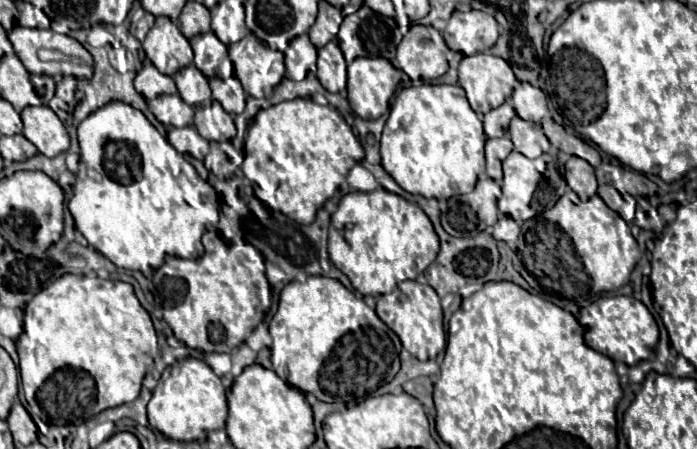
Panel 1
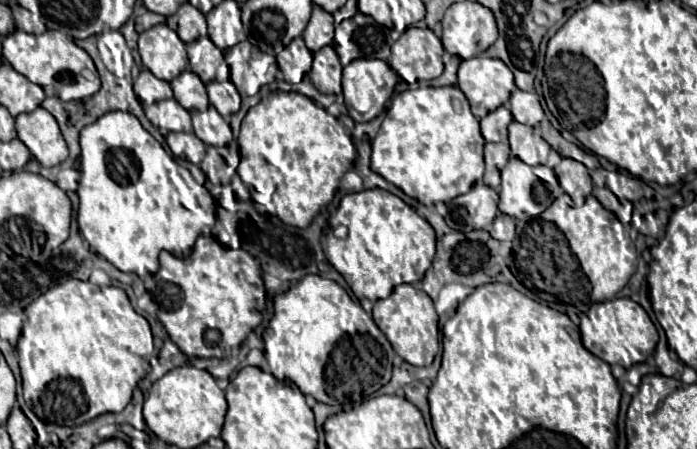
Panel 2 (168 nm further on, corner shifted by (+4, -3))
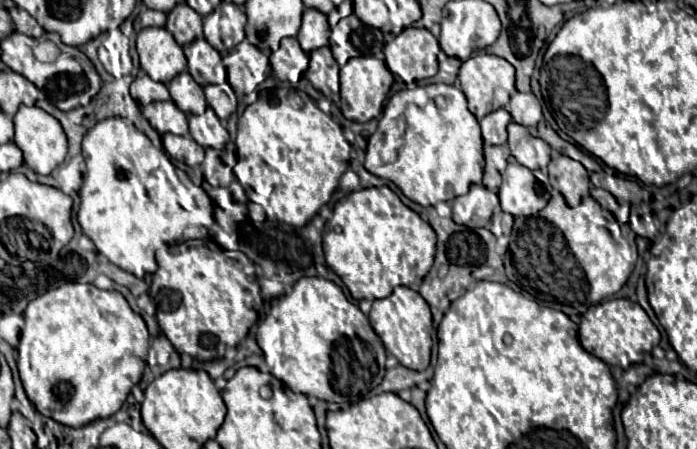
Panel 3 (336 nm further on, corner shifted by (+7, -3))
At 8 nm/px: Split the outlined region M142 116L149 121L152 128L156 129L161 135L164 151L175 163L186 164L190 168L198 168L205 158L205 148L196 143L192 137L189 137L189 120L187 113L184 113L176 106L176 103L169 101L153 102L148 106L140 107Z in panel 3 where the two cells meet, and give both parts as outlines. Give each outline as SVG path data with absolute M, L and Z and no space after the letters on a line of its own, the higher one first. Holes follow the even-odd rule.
M171 100L153 102L148 106L141 106L140 110L142 116L149 121L150 126L156 129L161 136L166 133L183 137L189 136L187 113L184 113Z
M170 133L161 137L164 151L175 163L186 164L186 166L195 169L203 163L205 148L196 143L192 137L171 135Z

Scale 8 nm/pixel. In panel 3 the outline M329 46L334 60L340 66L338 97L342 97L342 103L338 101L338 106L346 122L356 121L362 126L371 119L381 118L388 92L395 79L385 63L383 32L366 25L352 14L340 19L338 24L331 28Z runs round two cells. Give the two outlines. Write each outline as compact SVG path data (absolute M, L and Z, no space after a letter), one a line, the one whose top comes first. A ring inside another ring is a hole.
M355 14L340 19L331 28L329 46L340 68L355 57L371 56L385 60L383 32L366 25Z
M371 56L349 59L339 71L338 97L342 97L342 103L338 101L338 106L346 122L356 121L362 126L371 119L381 118L394 79L385 60Z

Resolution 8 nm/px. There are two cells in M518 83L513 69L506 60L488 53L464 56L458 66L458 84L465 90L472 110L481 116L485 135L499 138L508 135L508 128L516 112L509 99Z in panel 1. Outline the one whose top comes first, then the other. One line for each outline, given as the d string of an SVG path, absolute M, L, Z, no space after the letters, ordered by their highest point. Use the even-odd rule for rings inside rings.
M488 53L464 56L458 66L458 84L465 90L467 101L472 110L480 116L508 101L516 83L518 83L517 78L508 62Z
M510 101L481 116L485 135L488 138L499 138L508 135L508 128L516 112Z

